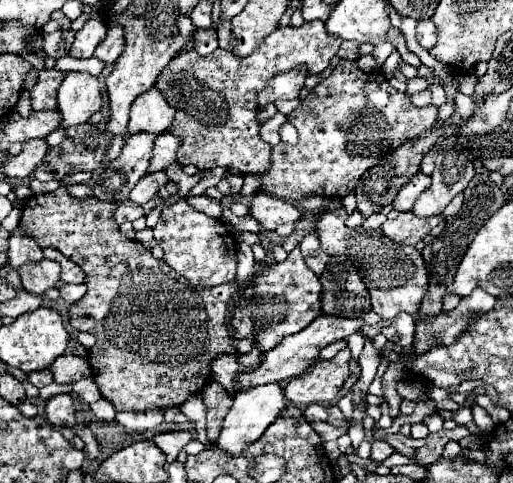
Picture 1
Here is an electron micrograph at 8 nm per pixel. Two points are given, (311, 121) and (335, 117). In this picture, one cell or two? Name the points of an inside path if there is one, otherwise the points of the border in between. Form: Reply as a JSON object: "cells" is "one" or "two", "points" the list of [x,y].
{"cells":"one","points":[[323,117]]}

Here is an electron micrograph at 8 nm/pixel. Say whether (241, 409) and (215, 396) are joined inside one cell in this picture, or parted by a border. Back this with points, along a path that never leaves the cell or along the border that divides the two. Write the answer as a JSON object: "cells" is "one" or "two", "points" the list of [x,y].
{"cells":"two","points":[[216,441],[219,431],[222,431],[224,418],[228,415],[234,403],[233,397]]}

